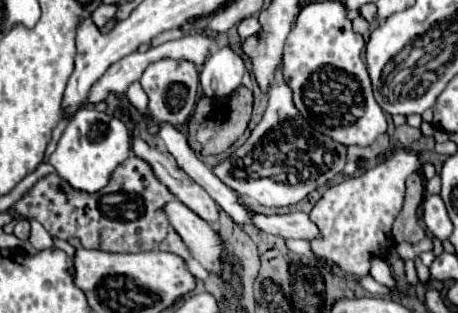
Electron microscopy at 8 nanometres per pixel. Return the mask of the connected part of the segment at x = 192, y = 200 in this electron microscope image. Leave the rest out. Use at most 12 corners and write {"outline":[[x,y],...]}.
{"outline":[[139,137],[133,153],[159,181],[207,223],[219,207],[169,153],[153,153]]}

